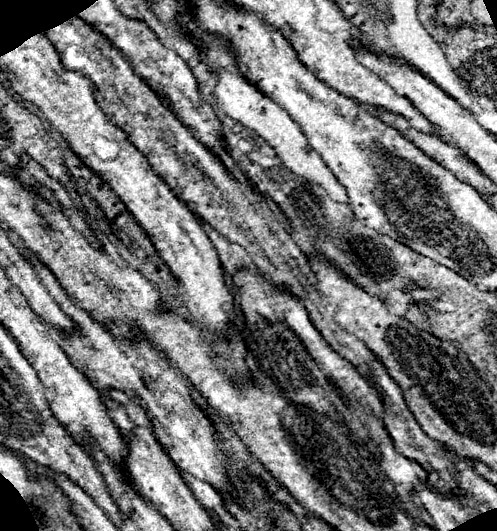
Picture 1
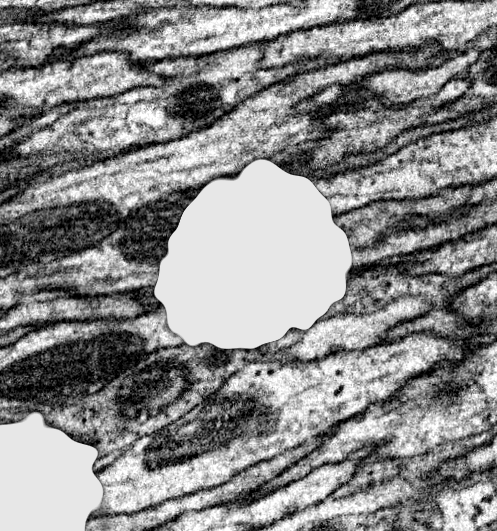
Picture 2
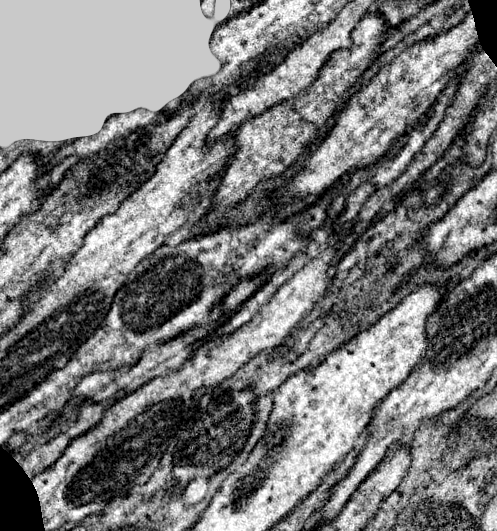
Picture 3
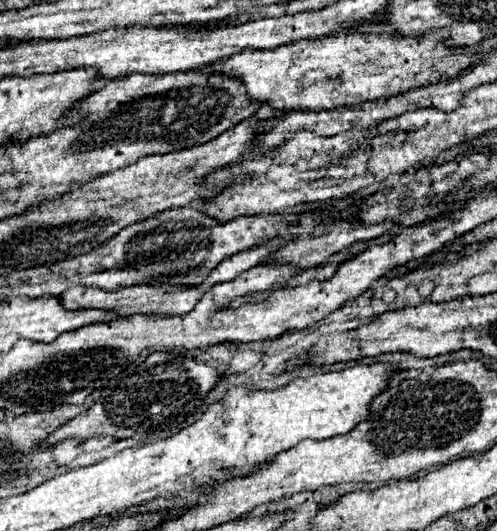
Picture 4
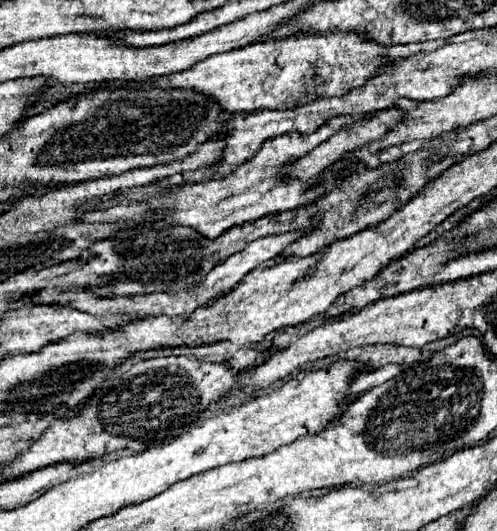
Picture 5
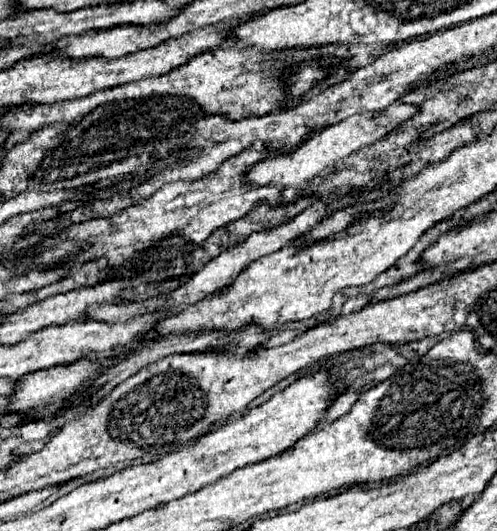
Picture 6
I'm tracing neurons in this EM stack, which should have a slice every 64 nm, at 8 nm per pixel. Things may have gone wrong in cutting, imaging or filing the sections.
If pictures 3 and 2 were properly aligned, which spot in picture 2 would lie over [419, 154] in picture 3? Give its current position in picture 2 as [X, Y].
[458, 219]

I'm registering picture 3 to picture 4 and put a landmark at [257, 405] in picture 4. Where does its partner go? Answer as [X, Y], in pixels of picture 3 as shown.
[312, 393]

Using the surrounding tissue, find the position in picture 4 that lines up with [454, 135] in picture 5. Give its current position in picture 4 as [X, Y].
[476, 148]

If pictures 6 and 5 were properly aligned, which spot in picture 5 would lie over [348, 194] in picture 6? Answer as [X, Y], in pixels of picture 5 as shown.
[352, 194]

